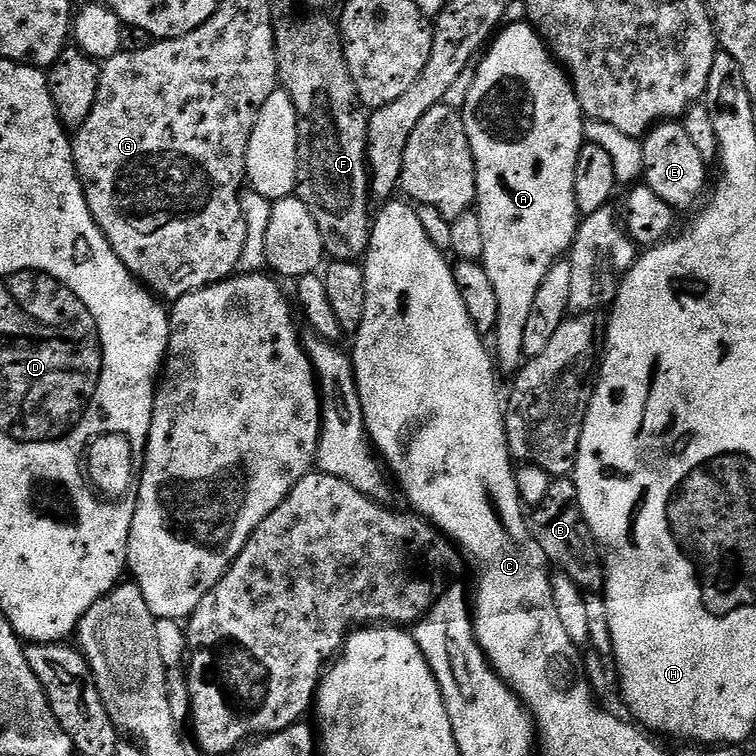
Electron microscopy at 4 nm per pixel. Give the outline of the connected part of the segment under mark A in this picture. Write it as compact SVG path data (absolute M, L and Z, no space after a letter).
M509 23L499 29L498 35L491 41L490 47L483 53L479 63L475 65L474 86L470 86L470 94L466 94L466 102L462 109L466 138L470 138L470 150L474 154L474 162L476 163L475 207L478 209L478 215L482 222L482 235L486 238L486 250L482 263L486 274L490 274L490 283L493 284L494 294L498 297L498 322L494 333L494 339L496 339L494 356L498 361L499 371L501 373L509 372L509 374L519 372L526 359L522 346L522 334L526 334L526 318L530 318L530 306L534 306L534 294L538 294L538 286L542 286L546 274L556 265L557 260L561 259L572 247L576 237L576 227L580 225L582 219L574 196L574 178L578 170L578 154L586 142L586 117L578 102L576 92L572 89L572 81L568 73L552 55L539 31L531 23L523 23L512 25Z

